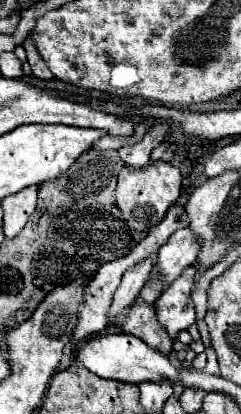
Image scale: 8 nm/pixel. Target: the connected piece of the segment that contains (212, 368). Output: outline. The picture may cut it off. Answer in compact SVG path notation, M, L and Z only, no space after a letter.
M204 342L204 348L206 348L206 356L208 356L208 364L206 364L206 372L208 374L220 374L220 370L218 370L218 362L216 362L216 352L212 350L212 344L206 344Z

